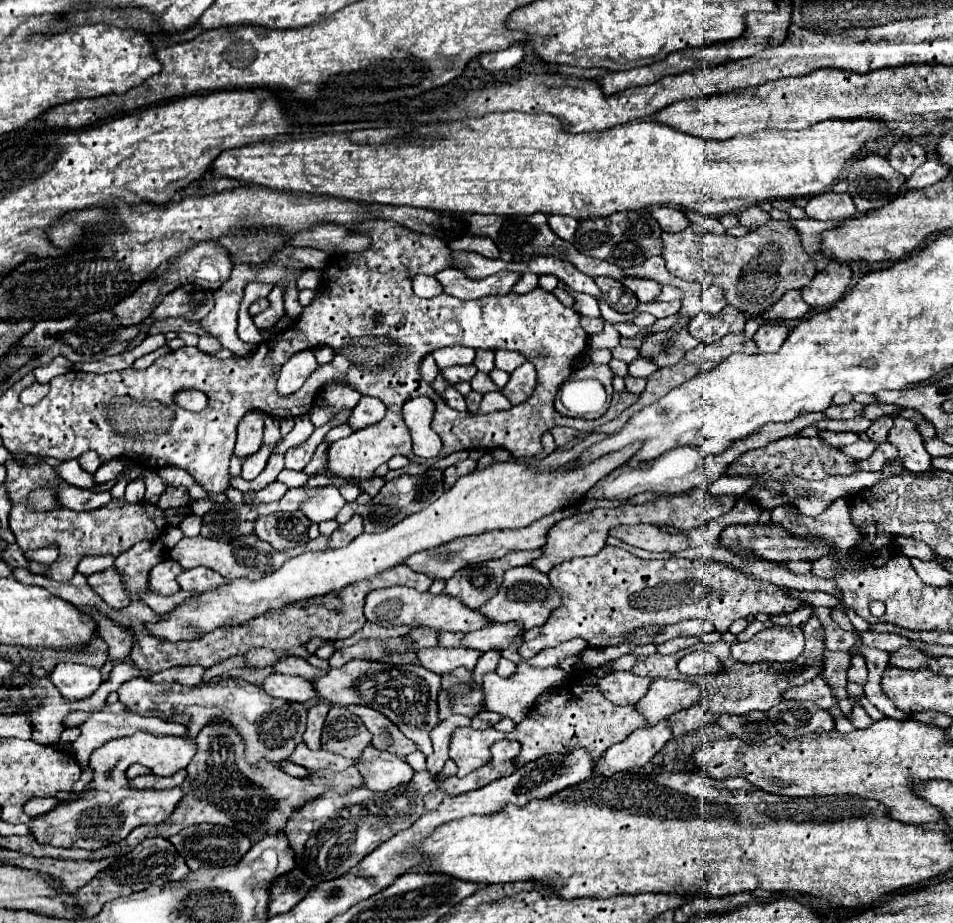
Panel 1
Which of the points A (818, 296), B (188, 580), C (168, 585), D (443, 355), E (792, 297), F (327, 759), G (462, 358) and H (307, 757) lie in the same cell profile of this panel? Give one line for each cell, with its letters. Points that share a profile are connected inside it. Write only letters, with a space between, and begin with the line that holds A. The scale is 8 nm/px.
A
B
C
D G
E
F H

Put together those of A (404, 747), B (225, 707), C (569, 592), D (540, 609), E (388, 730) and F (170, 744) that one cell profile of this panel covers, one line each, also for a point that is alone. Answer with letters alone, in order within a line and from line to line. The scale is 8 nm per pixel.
A E
B
C
D
F

